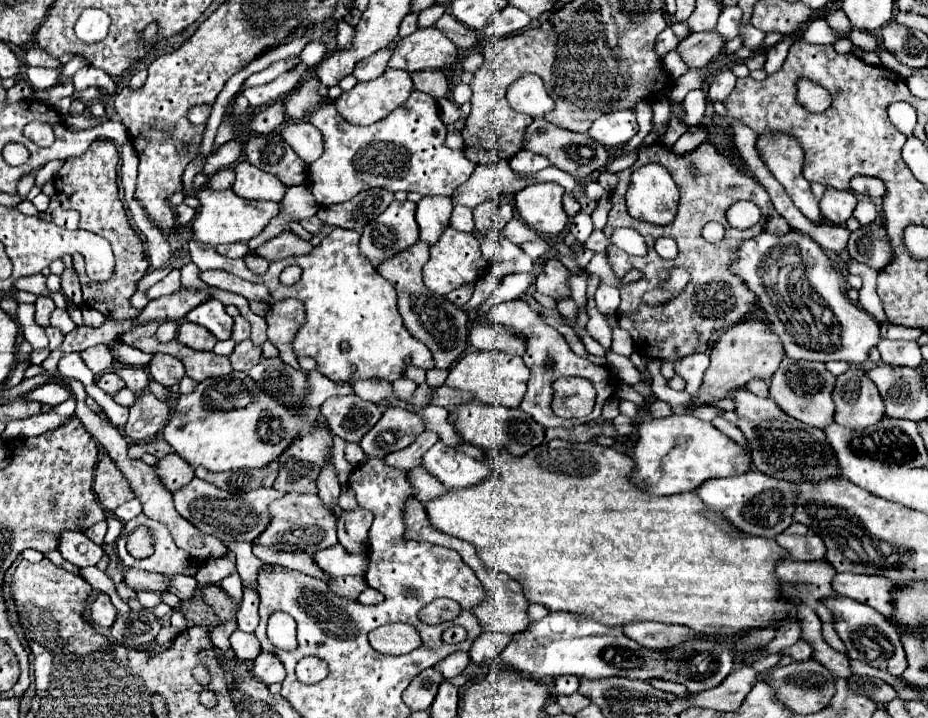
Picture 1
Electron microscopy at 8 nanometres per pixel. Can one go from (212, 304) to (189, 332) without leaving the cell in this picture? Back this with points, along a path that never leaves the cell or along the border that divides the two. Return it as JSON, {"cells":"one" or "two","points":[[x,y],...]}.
{"cells":"two","points":[[184,320],[205,327],[219,340]]}

